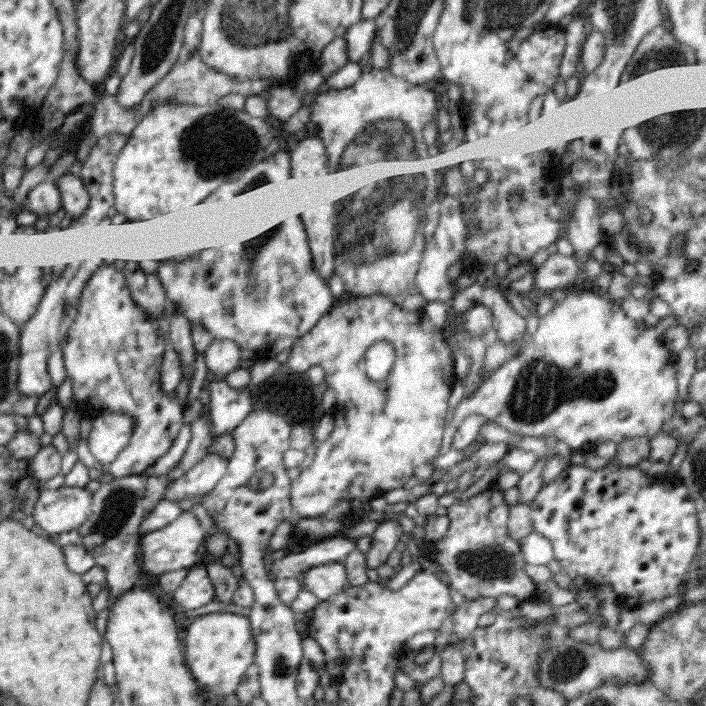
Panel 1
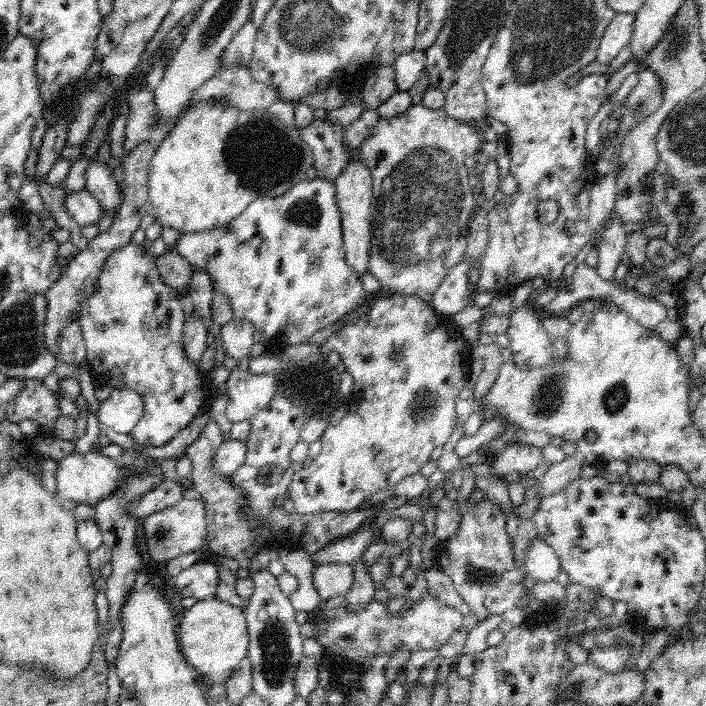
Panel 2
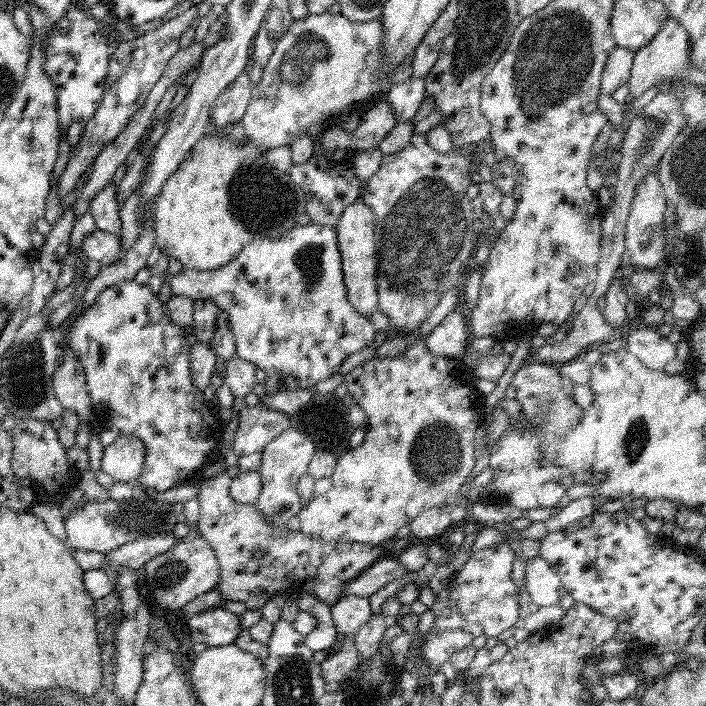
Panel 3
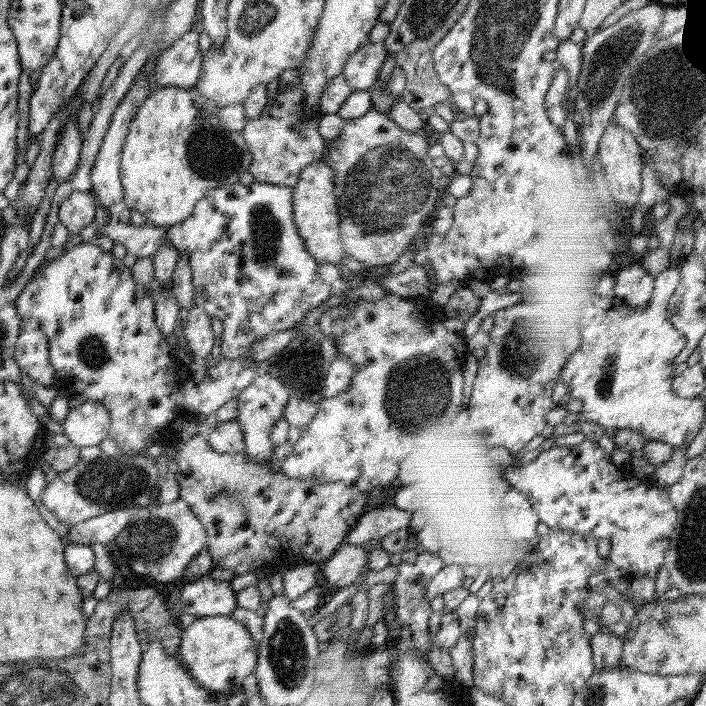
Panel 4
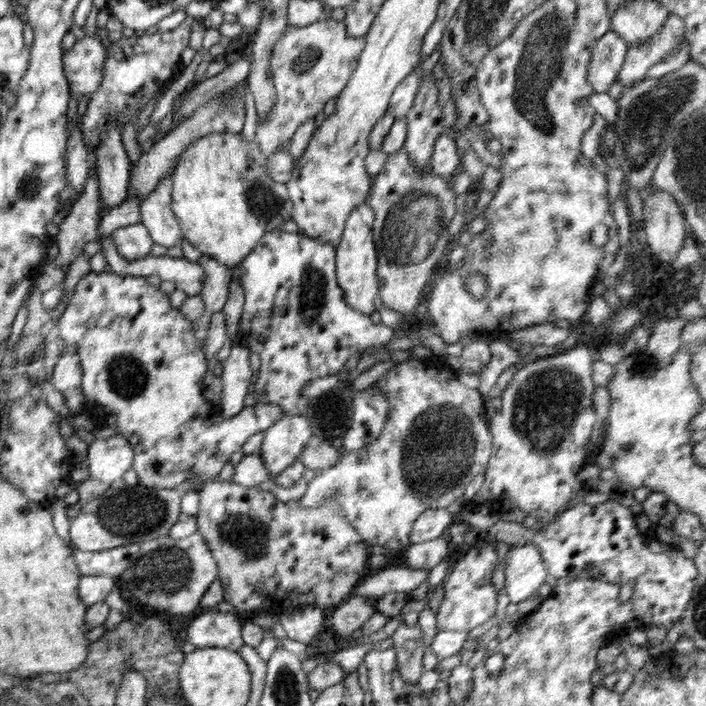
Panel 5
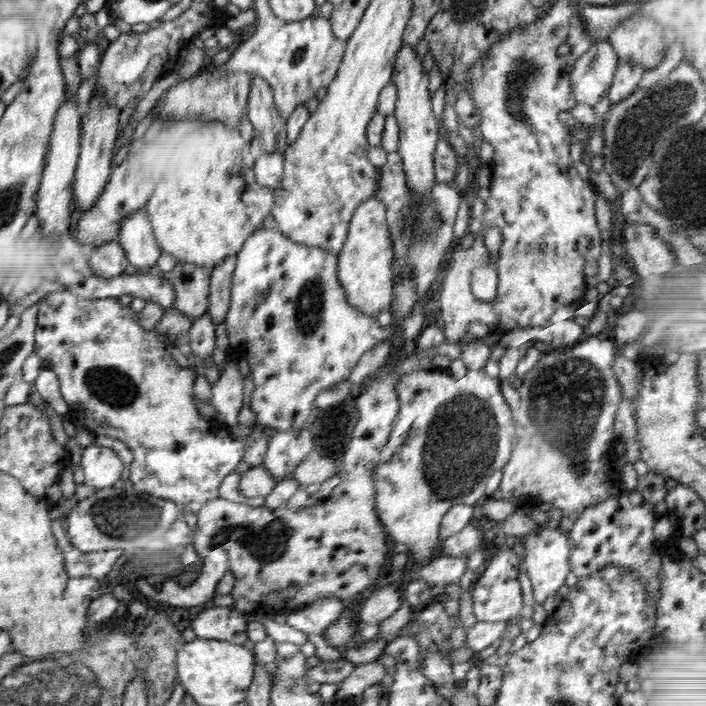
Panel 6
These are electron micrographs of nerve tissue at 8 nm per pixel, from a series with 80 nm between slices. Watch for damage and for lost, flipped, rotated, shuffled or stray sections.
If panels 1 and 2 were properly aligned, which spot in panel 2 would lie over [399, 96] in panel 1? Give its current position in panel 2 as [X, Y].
[444, 129]

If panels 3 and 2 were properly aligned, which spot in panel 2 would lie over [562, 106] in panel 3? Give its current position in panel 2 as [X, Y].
[559, 74]

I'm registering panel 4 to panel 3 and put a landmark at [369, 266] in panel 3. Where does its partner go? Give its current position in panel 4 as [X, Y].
[326, 218]

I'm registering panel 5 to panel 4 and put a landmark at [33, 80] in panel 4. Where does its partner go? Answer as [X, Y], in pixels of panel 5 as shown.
[82, 121]

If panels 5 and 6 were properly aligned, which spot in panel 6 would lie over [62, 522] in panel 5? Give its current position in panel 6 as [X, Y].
[55, 520]

